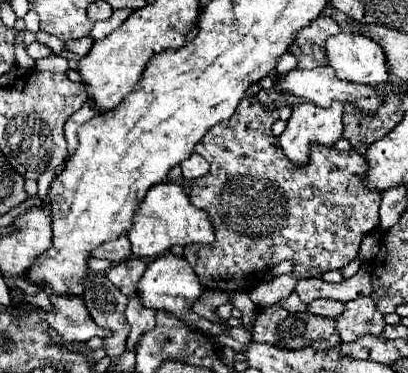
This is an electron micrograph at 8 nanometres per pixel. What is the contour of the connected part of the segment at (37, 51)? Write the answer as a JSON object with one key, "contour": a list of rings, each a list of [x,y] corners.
{"contour":[[[35,41],[35,43],[31,43],[31,45],[27,47],[27,53],[29,53],[29,57],[33,57],[33,59],[41,59],[41,57],[51,55],[51,49],[49,49],[47,45]]]}

